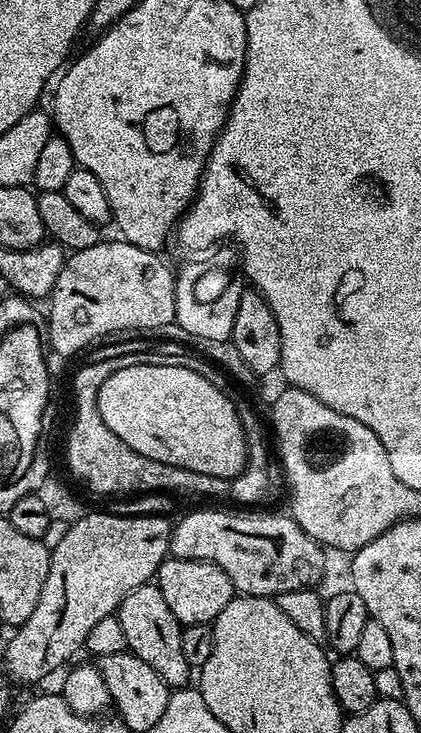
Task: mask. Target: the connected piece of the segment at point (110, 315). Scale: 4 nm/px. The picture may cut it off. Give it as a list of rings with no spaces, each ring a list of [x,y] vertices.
[[[104,238],[86,250],[71,253],[64,261],[62,274],[58,274],[58,282],[54,282],[54,290],[47,301],[48,312],[46,308],[46,340],[51,351],[53,348],[60,356],[72,356],[99,336],[108,336],[111,332],[128,332],[131,328],[163,330],[176,319],[177,277],[164,265],[163,255],[142,250],[129,240],[115,239]]]

